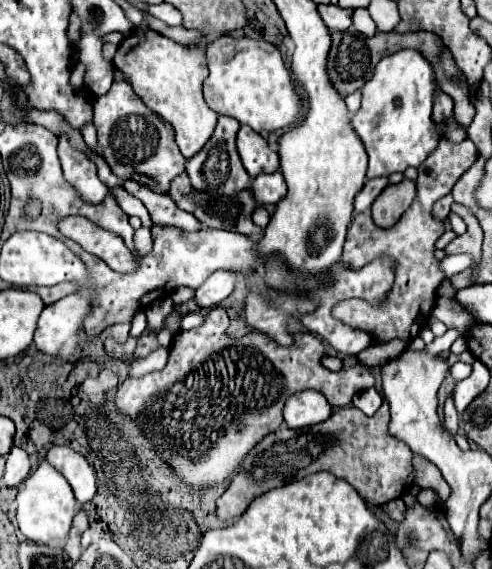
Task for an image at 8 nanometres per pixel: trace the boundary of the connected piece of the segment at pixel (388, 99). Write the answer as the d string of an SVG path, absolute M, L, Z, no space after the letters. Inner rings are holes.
M402 49L398 53L384 57L376 65L372 79L368 79L366 85L362 87L362 105L350 119L352 129L362 139L366 153L370 157L368 175L366 175L368 179L388 177L392 173L406 171L408 167L418 167L428 157L428 153L436 149L440 141L440 135L436 133L434 121L432 121L432 105L434 105L436 91L438 91L438 85L436 85L434 69L432 65L428 65L428 59L416 49Z

